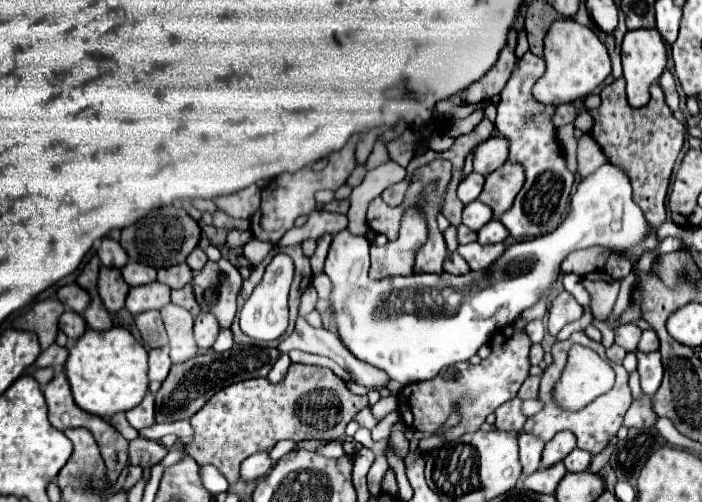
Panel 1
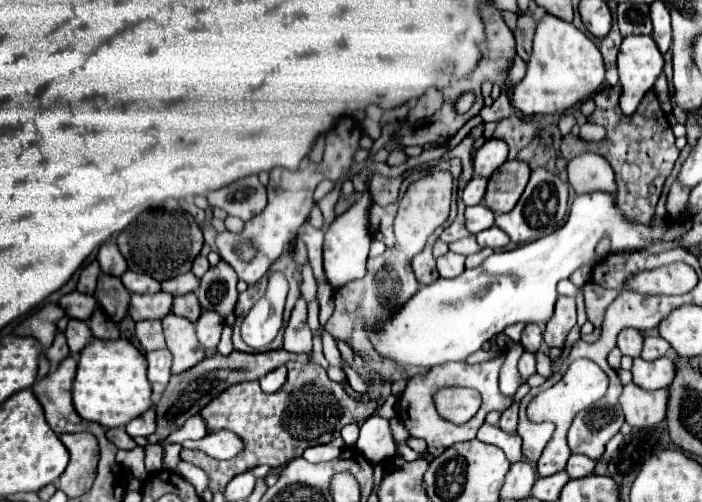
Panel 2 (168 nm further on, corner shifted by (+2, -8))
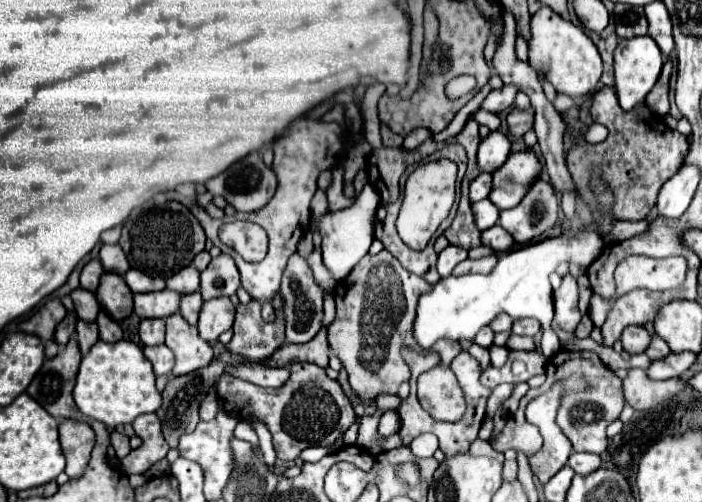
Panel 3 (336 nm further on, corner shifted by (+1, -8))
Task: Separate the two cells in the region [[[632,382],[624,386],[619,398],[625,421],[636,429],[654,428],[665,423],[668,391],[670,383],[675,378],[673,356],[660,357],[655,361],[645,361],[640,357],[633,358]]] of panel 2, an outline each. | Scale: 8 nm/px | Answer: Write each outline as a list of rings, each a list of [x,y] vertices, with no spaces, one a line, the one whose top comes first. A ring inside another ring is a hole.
[[[673,356],[660,357],[655,361],[645,361],[640,357],[633,358],[632,383],[645,391],[666,389],[675,378]]]
[[[629,382],[619,398],[625,421],[636,429],[654,428],[665,423],[668,391],[645,391]]]

